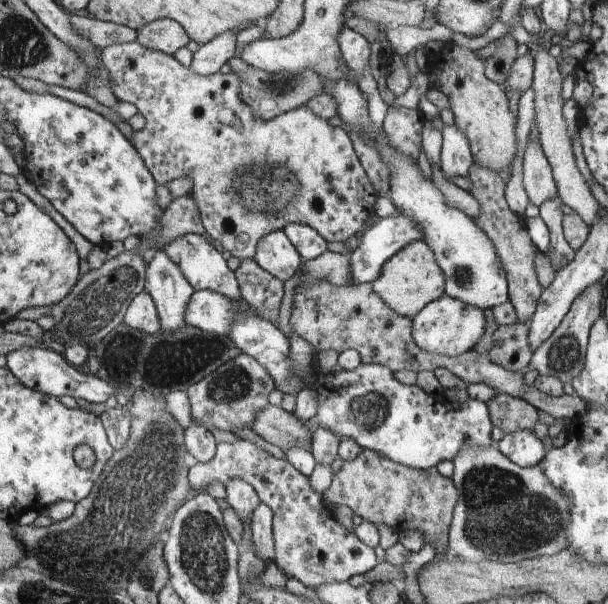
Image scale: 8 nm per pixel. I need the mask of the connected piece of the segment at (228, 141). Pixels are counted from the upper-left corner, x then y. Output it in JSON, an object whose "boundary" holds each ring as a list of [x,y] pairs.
{"boundary":[[[126,40],[119,44],[111,44],[101,50],[99,57],[101,64],[107,69],[107,73],[109,73],[110,87],[116,99],[135,104],[138,112],[146,119],[143,129],[133,133],[131,142],[133,142],[135,149],[141,154],[143,161],[146,162],[157,185],[169,183],[177,178],[189,177],[193,181],[191,193],[193,199],[195,199],[195,203],[197,203],[206,234],[209,235],[210,239],[219,241],[223,249],[229,251],[231,255],[241,260],[245,258],[253,259],[258,255],[258,243],[263,236],[266,236],[268,233],[275,233],[277,230],[283,230],[291,222],[311,226],[313,229],[318,230],[326,238],[327,242],[347,241],[351,235],[363,232],[367,221],[374,215],[373,205],[375,205],[380,195],[375,191],[365,168],[359,161],[351,138],[341,126],[334,127],[329,123],[329,120],[319,117],[314,110],[301,106],[285,112],[283,115],[278,115],[275,119],[265,121],[256,115],[254,110],[241,99],[241,79],[239,79],[239,75],[235,71],[227,74],[217,72],[209,76],[199,75],[199,73],[195,73],[190,67],[181,65],[172,54],[161,53],[161,51],[155,51],[155,49],[143,47],[137,40]]]}

